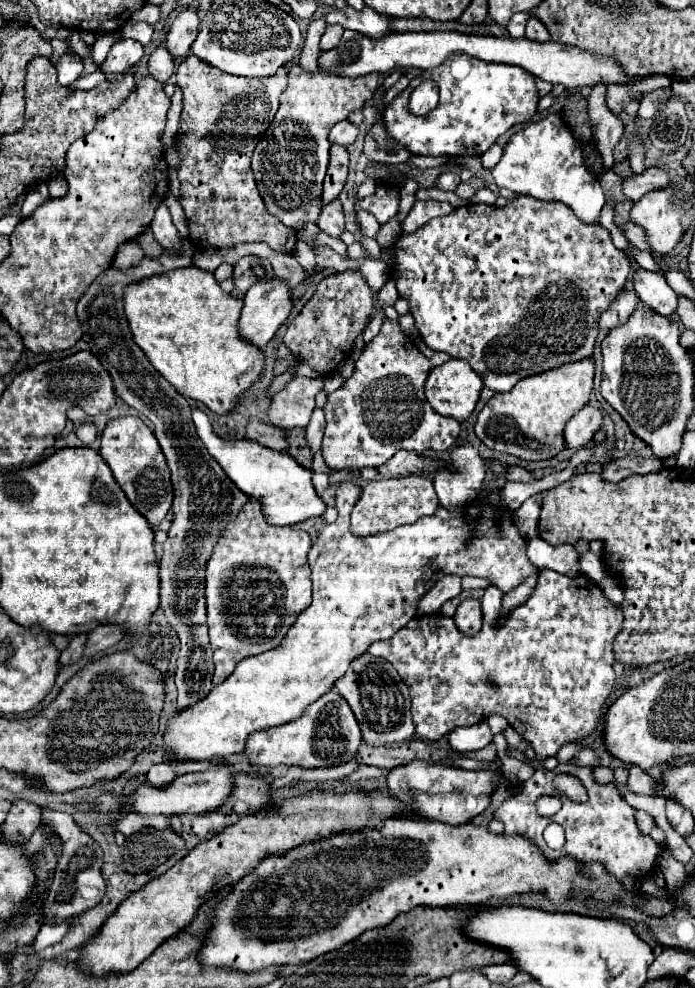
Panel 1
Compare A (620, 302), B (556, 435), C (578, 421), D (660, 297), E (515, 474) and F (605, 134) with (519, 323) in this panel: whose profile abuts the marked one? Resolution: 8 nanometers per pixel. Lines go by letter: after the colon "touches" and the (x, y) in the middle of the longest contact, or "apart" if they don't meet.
A: touches (608, 306)
B: touches (543, 372)
C: apart
D: touches (632, 269)
E: apart
F: apart

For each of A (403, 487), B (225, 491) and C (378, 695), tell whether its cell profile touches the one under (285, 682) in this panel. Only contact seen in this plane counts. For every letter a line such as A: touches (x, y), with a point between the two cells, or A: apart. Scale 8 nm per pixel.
A: touches (383, 531)
B: touches (197, 701)
C: touches (348, 668)

